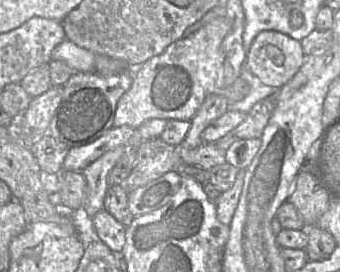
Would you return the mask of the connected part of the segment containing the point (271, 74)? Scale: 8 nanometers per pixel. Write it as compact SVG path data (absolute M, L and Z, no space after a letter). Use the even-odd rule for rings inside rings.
M277 31L260 32L246 56L252 74L277 89L293 78L307 57L300 41Z

